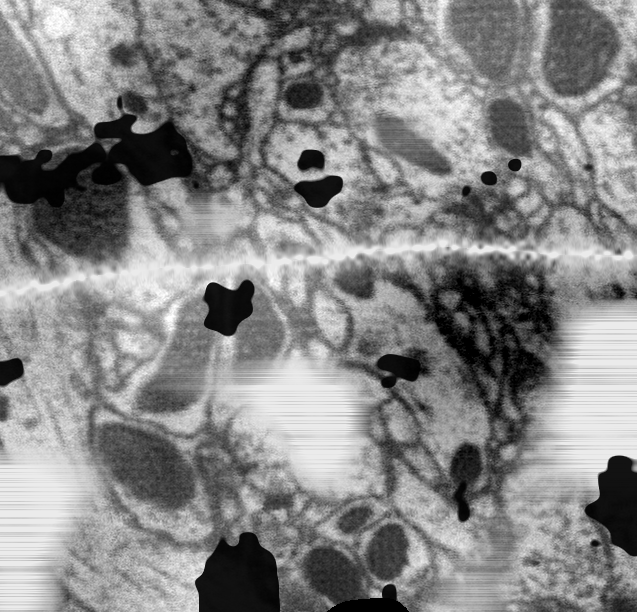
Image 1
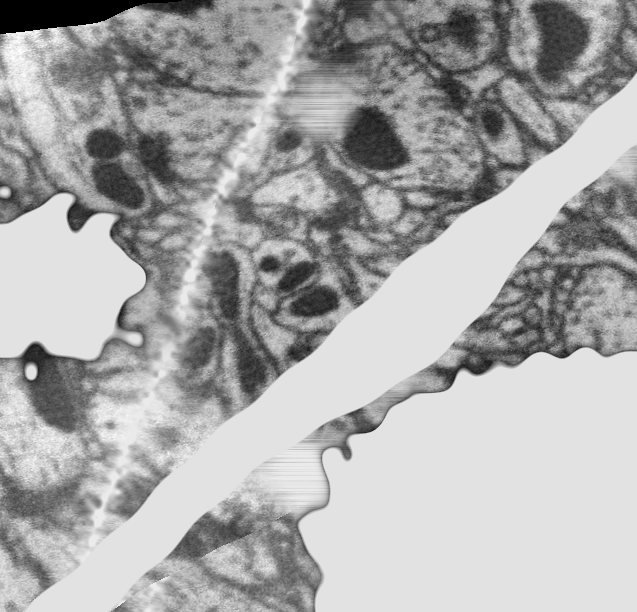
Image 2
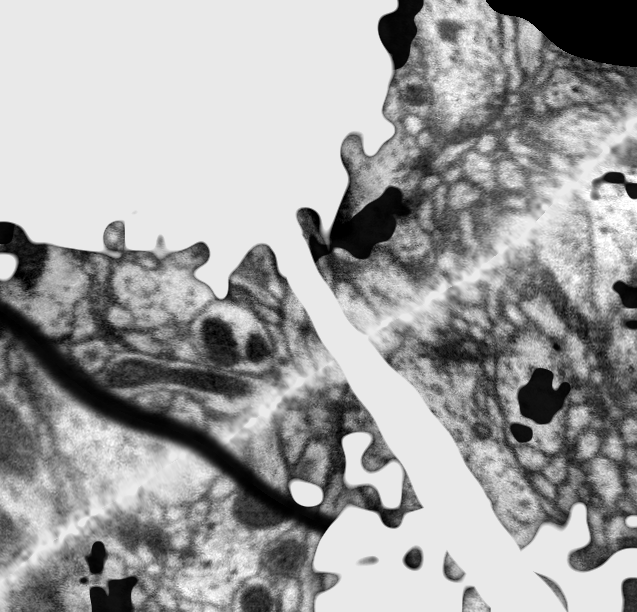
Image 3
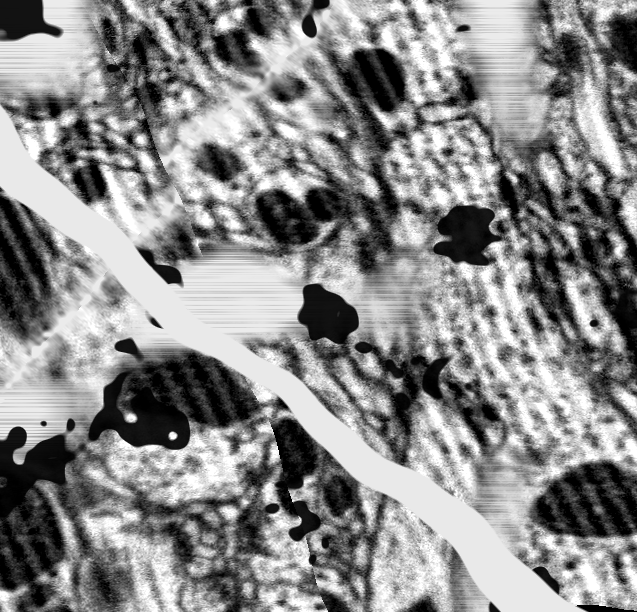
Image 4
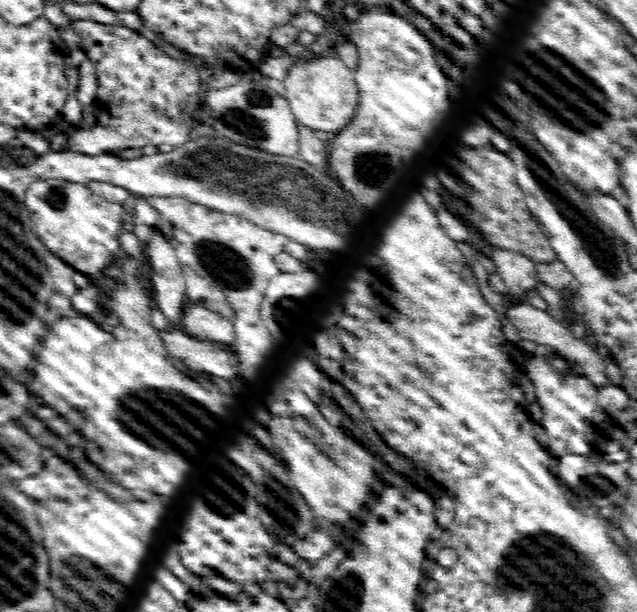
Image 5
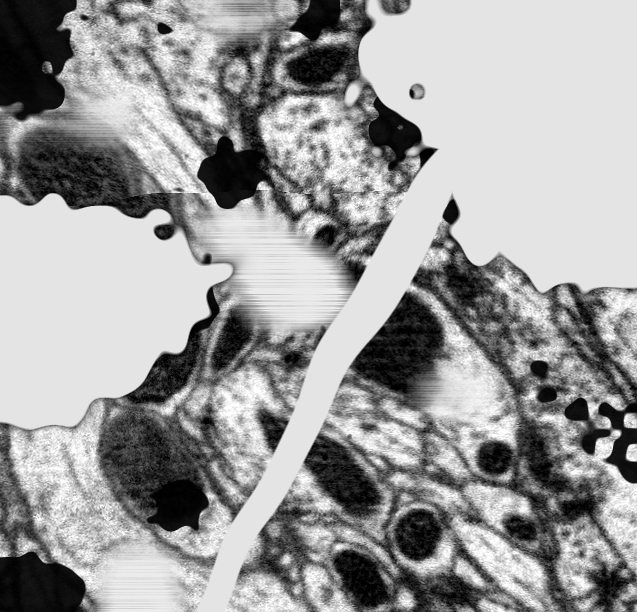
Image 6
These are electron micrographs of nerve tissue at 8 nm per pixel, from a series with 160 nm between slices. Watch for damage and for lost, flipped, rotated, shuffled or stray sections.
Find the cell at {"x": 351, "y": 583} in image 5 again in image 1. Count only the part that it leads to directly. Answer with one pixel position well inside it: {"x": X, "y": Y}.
{"x": 392, "y": 332}

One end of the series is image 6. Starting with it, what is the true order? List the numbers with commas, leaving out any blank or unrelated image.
6, 1, 2, 3, 4, 5

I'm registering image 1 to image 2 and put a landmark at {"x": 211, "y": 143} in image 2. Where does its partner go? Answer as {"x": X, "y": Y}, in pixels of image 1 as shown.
{"x": 219, "y": 67}

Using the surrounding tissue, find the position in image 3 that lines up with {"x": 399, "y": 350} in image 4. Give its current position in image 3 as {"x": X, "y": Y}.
{"x": 325, "y": 473}

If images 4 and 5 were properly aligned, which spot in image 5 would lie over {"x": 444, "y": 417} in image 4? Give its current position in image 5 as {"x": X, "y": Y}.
{"x": 394, "y": 486}

